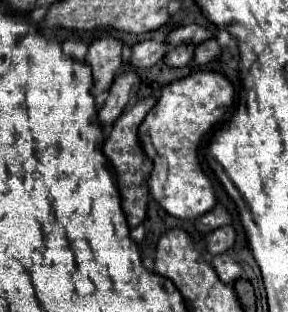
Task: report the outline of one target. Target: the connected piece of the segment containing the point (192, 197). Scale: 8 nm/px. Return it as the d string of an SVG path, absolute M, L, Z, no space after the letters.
M197 71L189 77L183 77L173 83L163 85L155 107L143 119L143 123L139 127L139 143L143 145L143 153L153 161L153 171L149 175L147 187L149 187L151 197L169 215L173 215L177 219L197 219L215 205L215 193L213 193L211 181L203 173L199 161L197 161L197 147L199 147L201 139L225 119L225 113L233 107L233 97L235 97L235 91L227 77L223 77L221 73L215 73L215 71Z

